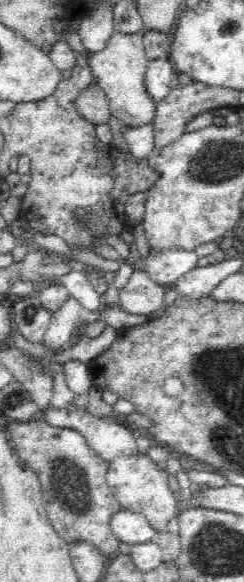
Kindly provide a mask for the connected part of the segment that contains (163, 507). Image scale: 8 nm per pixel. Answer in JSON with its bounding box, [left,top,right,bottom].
[106,455,179,533]

